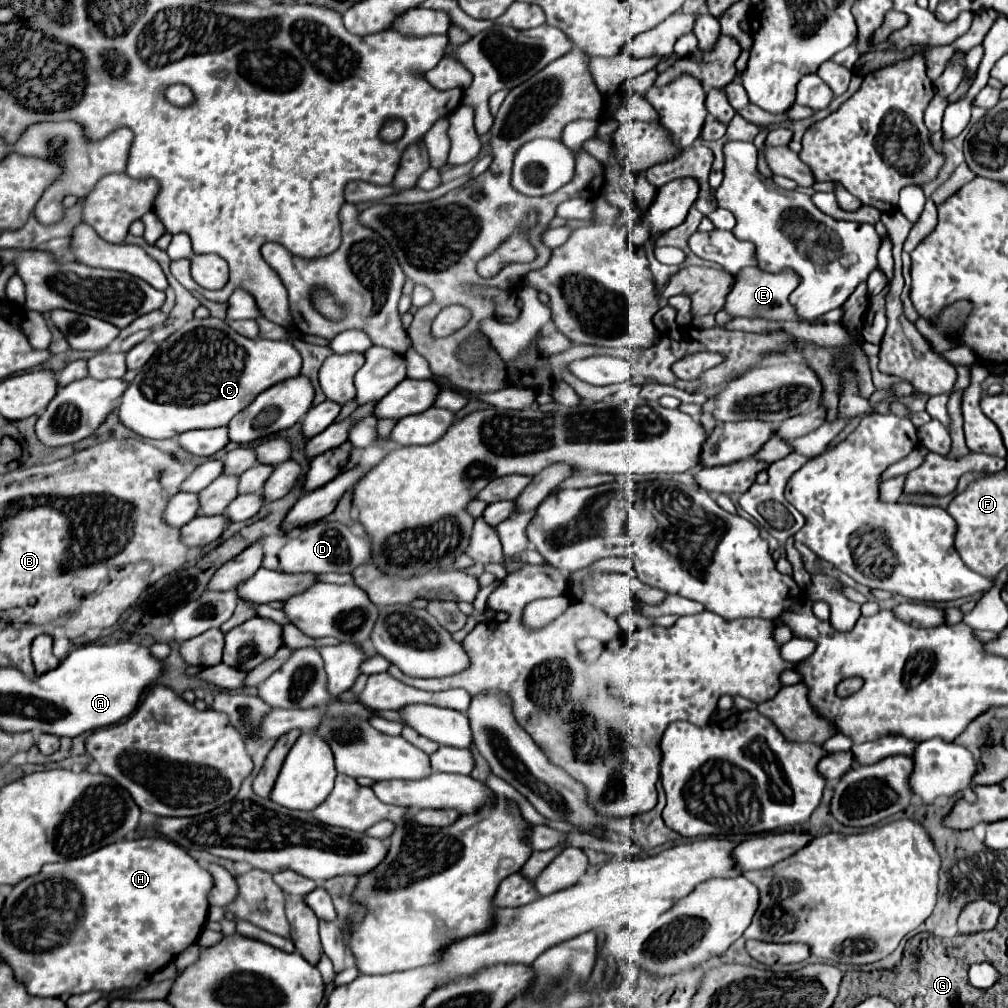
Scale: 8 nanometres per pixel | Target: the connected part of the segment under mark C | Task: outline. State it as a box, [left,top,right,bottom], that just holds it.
[117,318,301,438]

